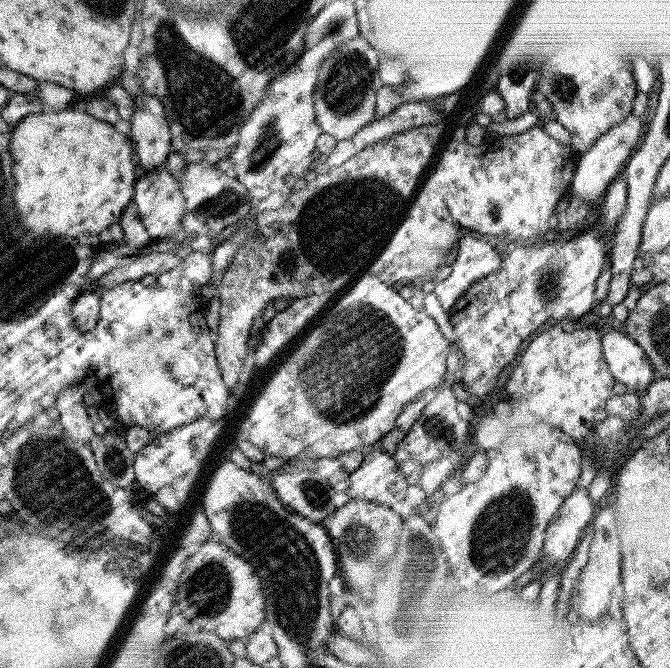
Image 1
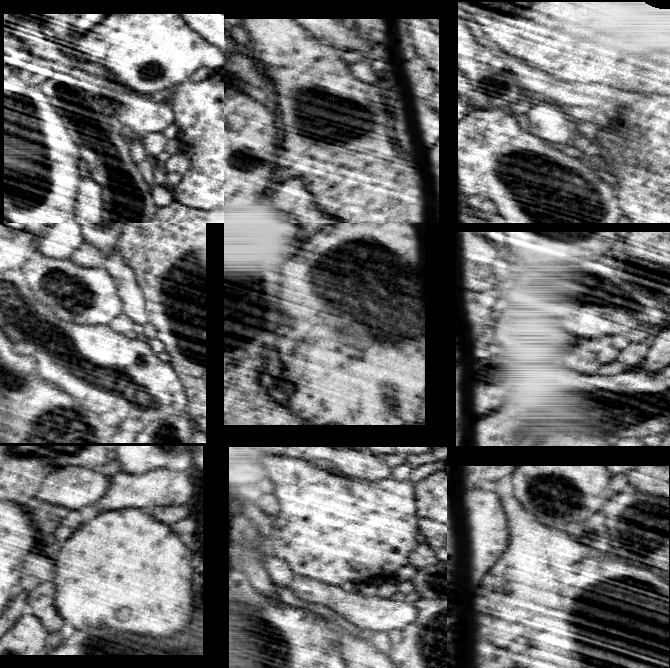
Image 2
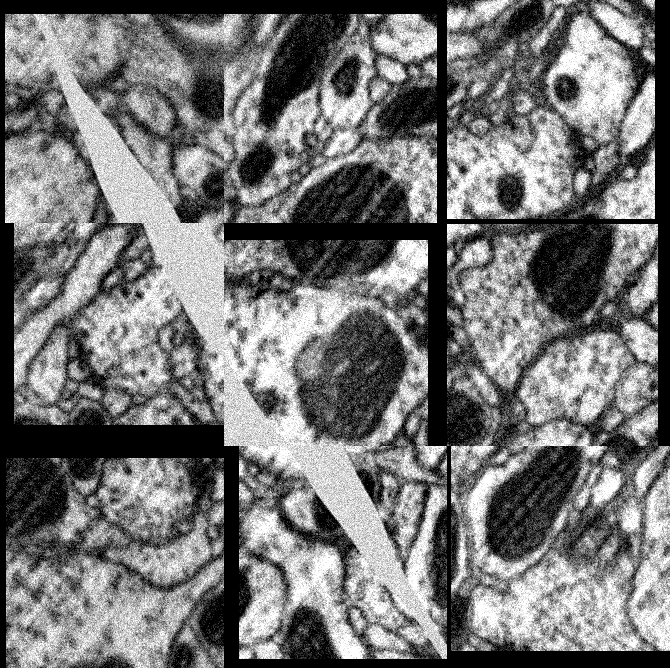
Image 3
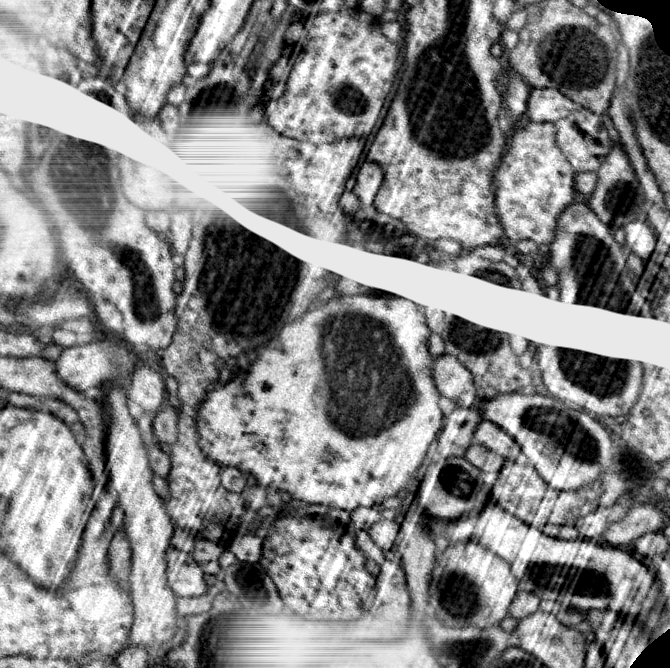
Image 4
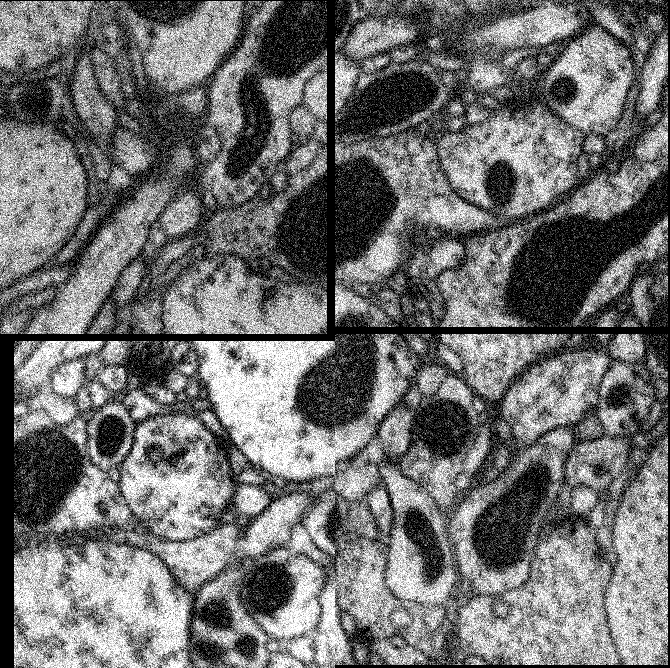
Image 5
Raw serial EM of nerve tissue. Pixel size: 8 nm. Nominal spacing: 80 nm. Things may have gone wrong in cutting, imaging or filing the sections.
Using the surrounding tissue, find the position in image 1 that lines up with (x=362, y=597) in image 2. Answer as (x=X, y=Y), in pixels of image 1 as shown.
(x=83, y=379)

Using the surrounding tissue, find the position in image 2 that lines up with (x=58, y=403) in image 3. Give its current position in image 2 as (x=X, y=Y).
(x=403, y=606)

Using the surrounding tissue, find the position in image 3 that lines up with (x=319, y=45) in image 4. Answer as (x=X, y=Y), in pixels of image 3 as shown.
(x=526, y=127)

